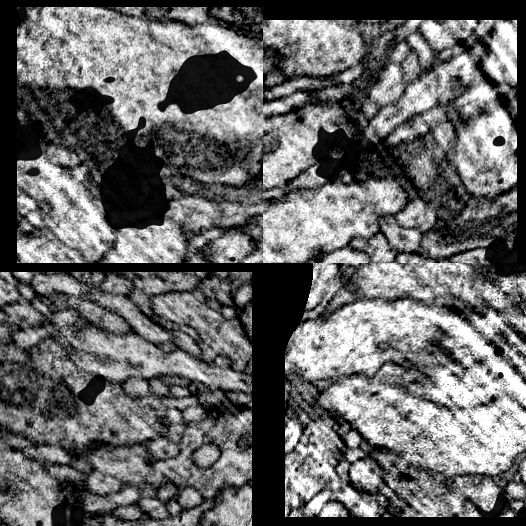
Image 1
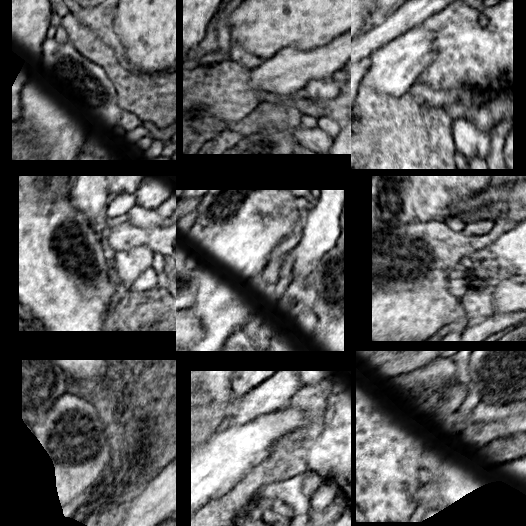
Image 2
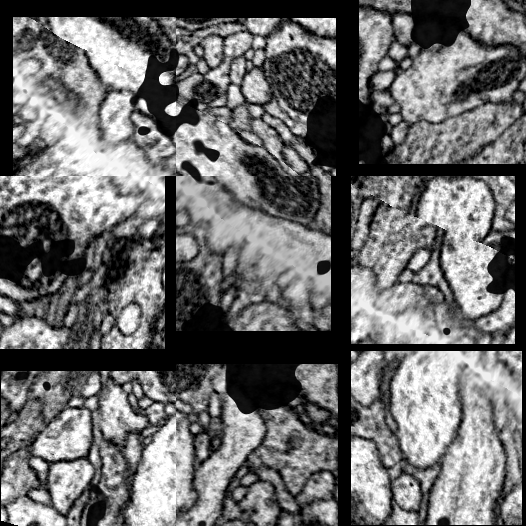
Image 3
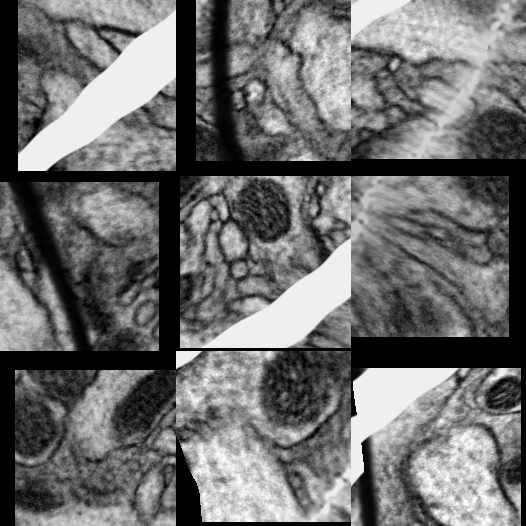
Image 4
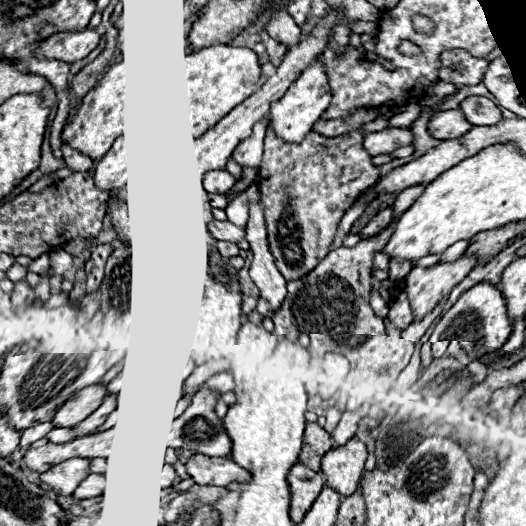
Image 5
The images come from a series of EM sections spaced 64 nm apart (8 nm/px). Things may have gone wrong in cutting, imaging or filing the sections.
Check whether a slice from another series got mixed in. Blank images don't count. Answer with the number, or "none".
1

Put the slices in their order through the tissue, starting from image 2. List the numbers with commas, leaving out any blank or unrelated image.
2, 5, 4, 3

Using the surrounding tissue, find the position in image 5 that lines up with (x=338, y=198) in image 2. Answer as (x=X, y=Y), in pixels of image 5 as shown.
(x=264, y=246)

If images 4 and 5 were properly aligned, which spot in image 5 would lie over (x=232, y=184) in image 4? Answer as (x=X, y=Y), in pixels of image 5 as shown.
(x=11, y=426)

